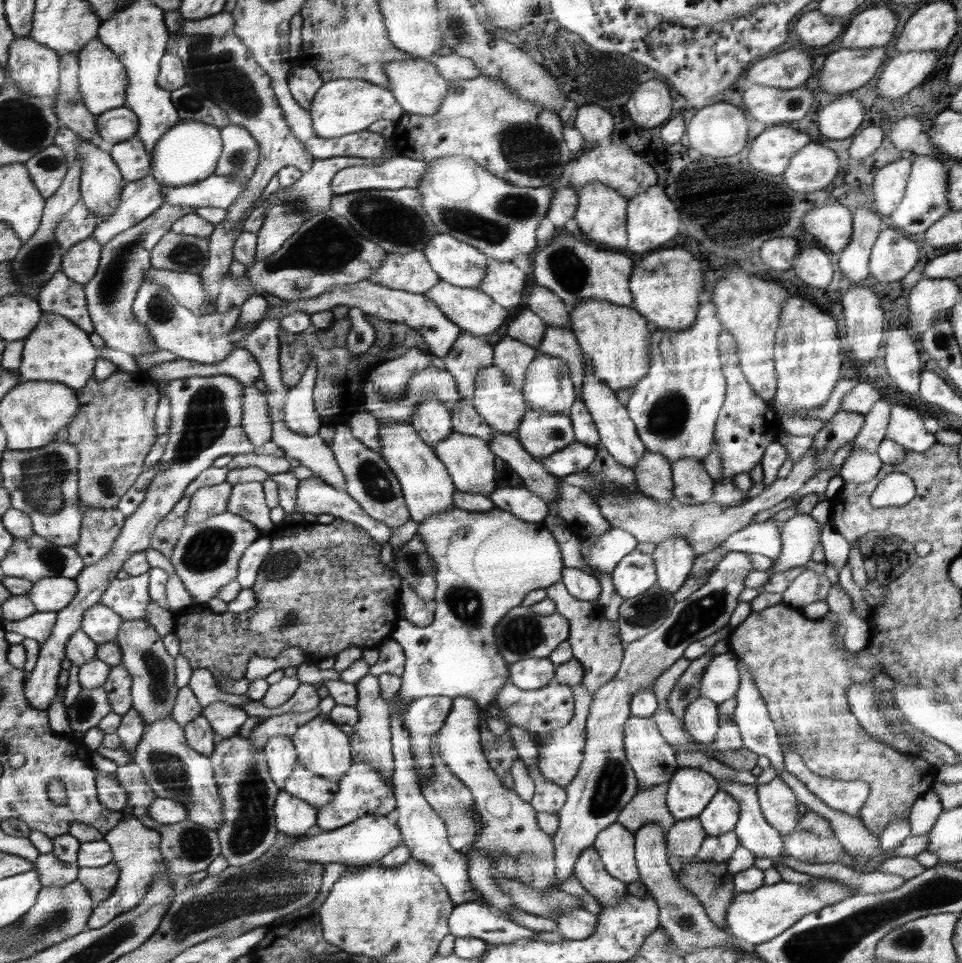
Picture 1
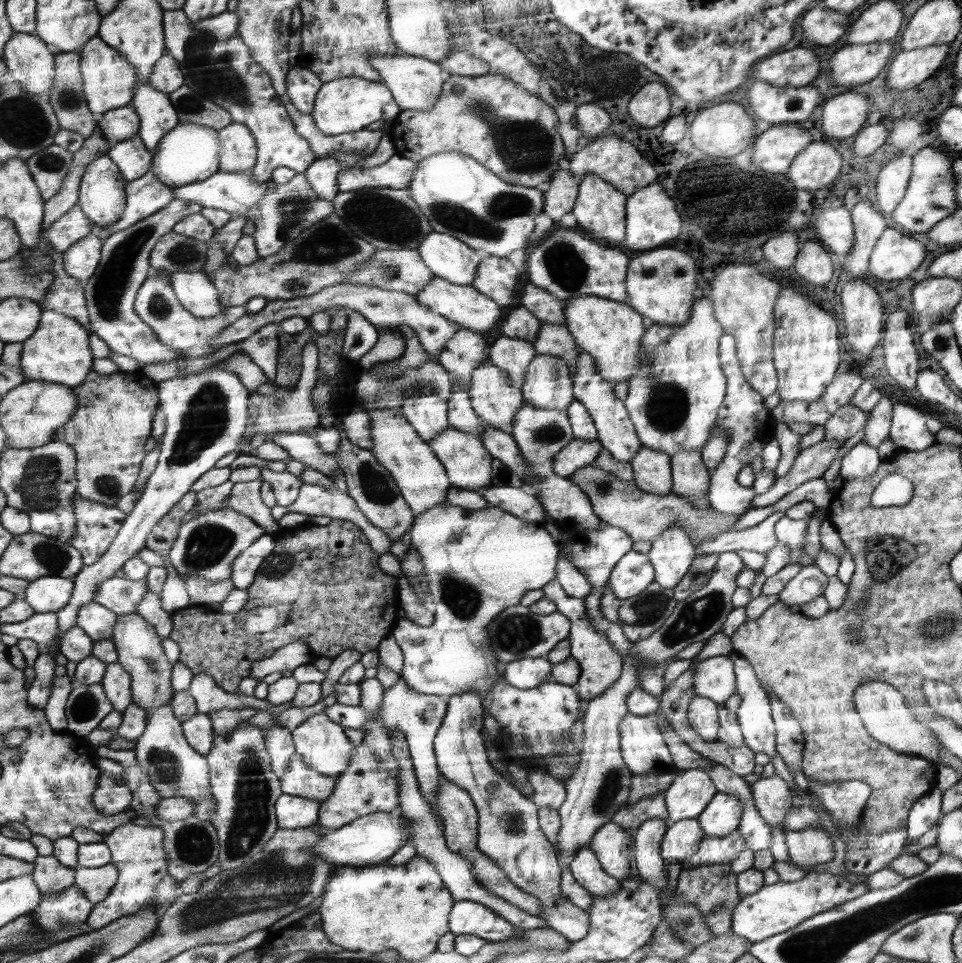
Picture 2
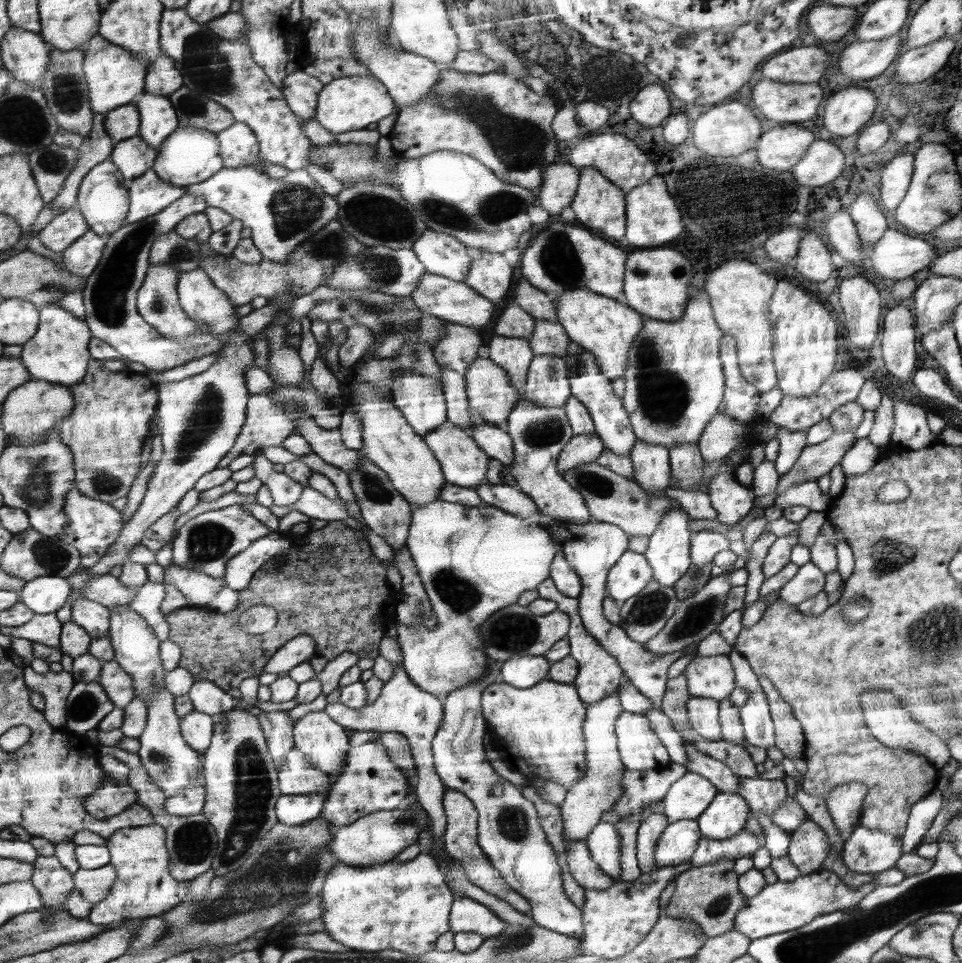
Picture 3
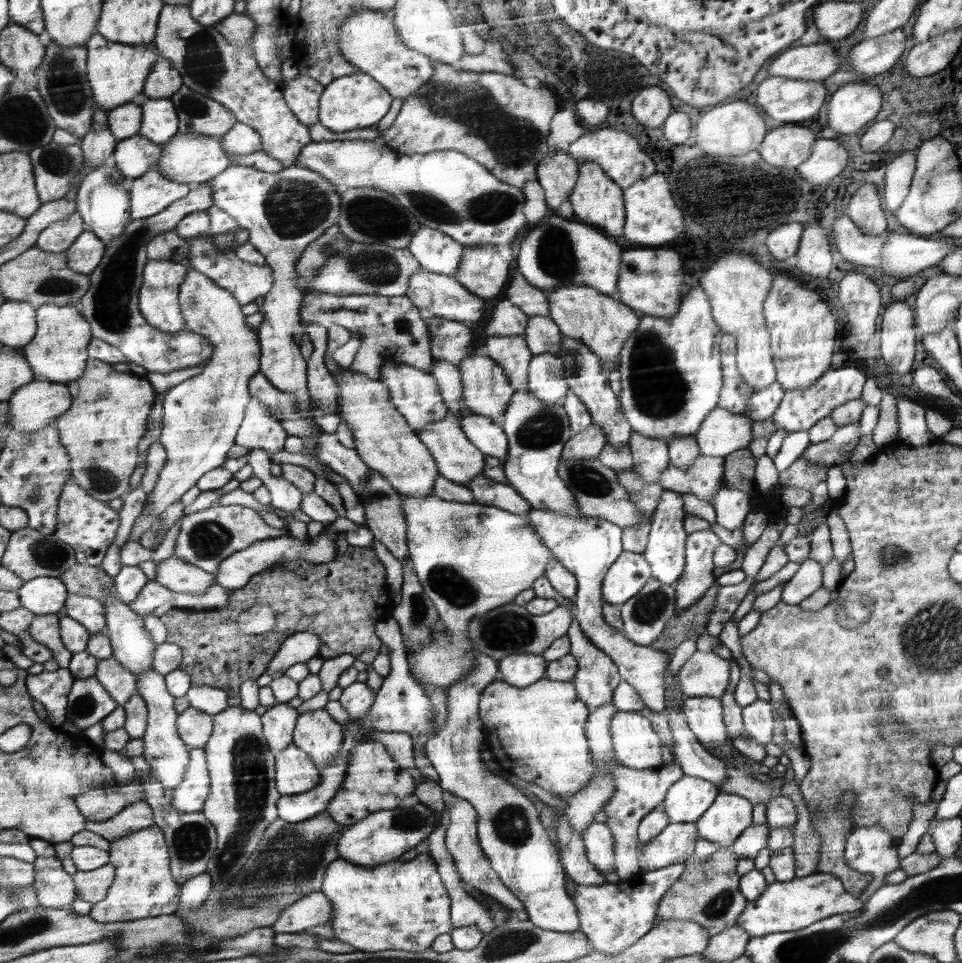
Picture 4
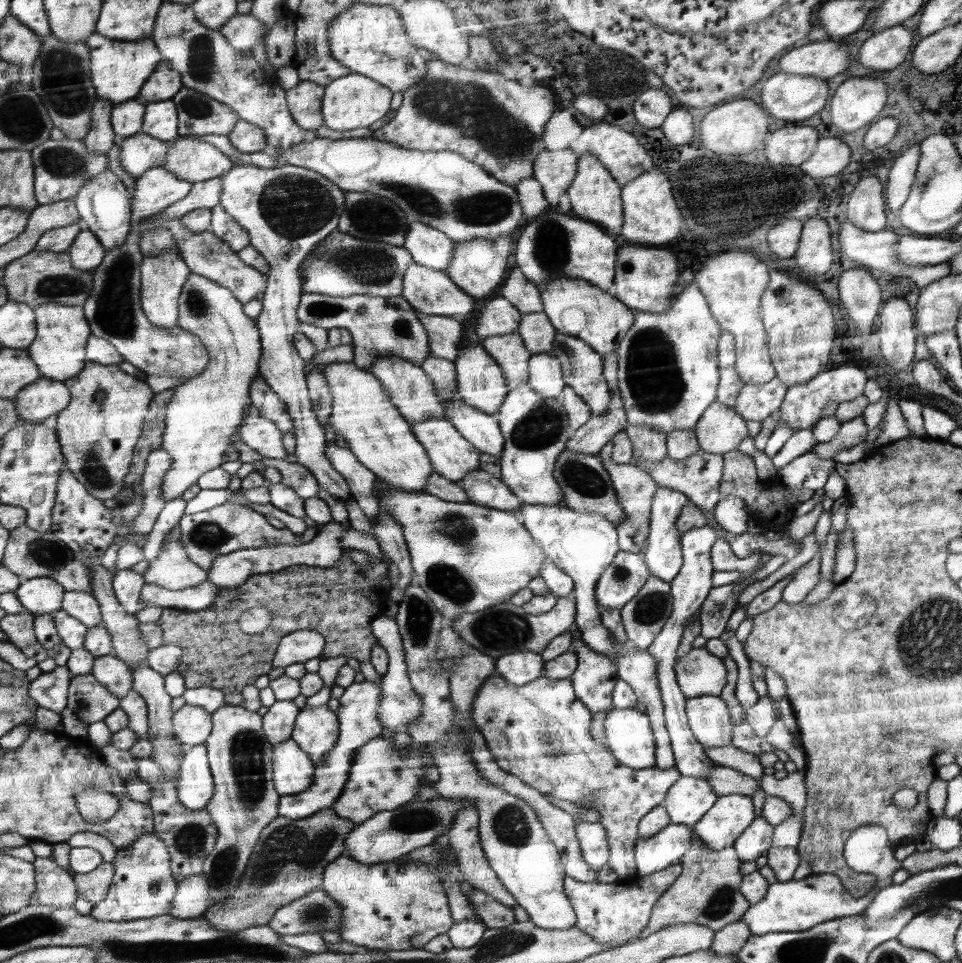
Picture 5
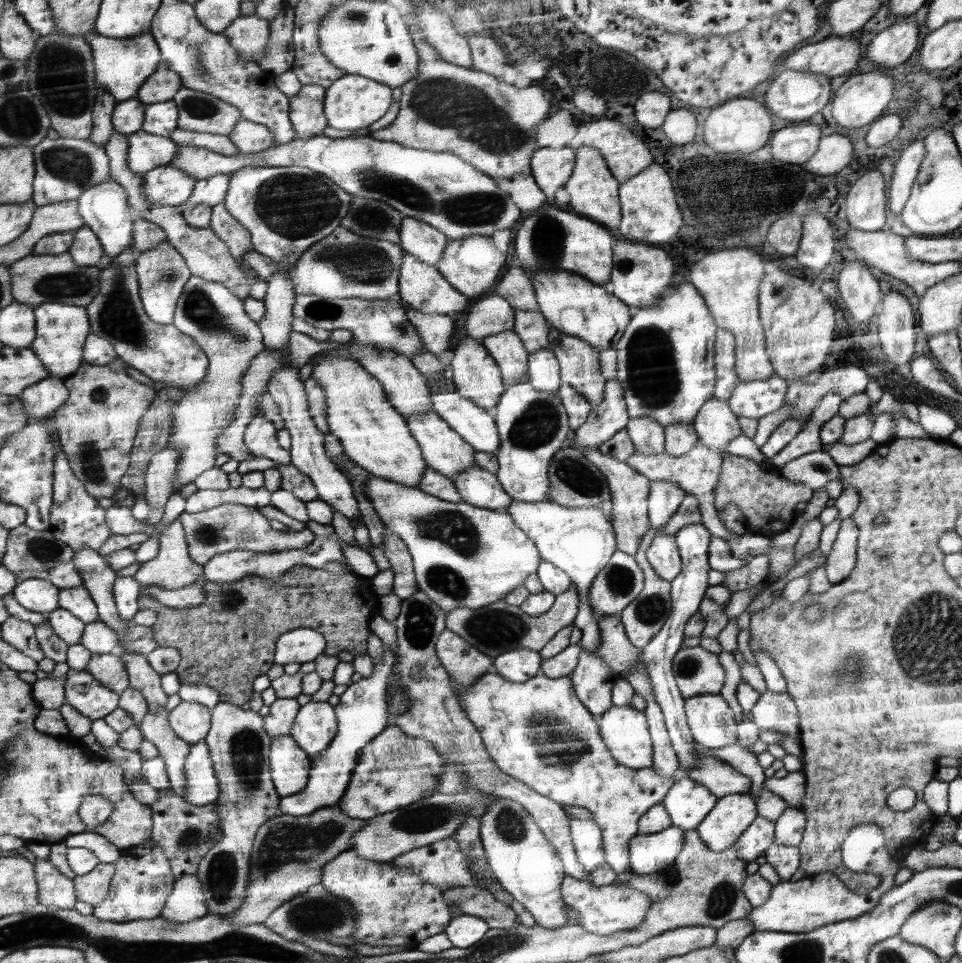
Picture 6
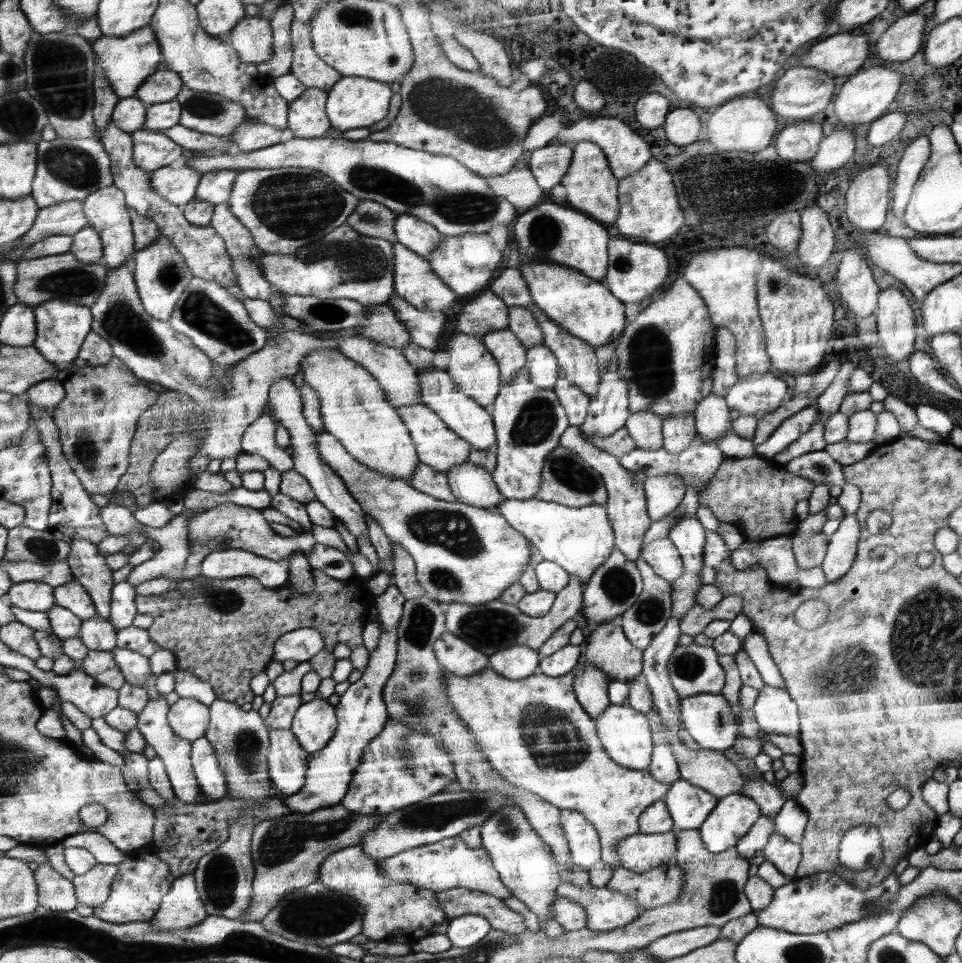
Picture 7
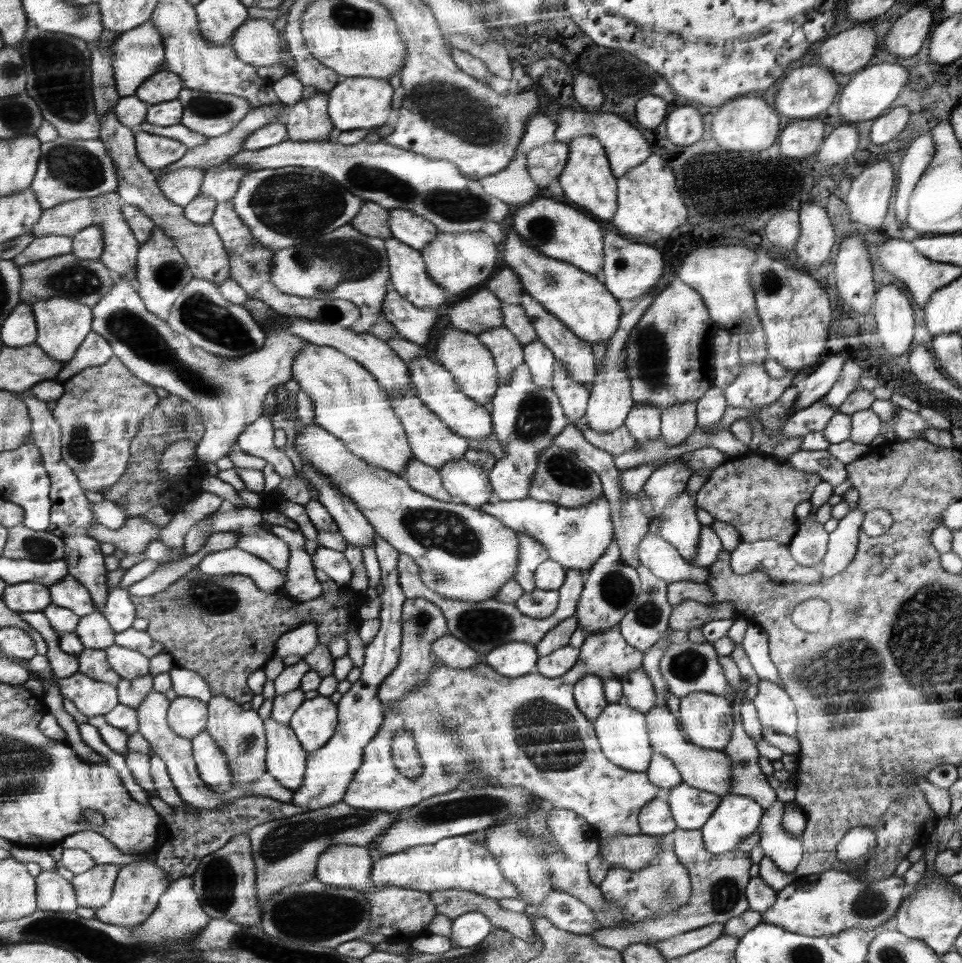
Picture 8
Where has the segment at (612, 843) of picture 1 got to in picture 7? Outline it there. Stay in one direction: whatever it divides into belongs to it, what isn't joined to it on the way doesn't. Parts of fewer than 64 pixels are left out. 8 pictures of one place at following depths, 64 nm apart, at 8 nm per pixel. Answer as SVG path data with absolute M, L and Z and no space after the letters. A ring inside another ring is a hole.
M562 809L561 826L576 867L588 871L593 864L601 860L598 832L582 814L574 810Z

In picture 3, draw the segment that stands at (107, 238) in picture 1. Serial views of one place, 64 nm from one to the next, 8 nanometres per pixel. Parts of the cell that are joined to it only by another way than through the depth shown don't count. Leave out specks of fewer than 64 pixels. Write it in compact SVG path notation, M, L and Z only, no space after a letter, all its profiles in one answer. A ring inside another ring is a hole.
M154 169L135 179L129 190L131 209L124 226L161 213L188 194L188 187L162 180Z

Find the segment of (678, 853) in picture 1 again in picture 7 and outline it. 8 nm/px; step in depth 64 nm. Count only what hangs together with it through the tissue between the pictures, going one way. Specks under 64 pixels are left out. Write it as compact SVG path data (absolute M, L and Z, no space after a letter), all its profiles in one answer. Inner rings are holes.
M677 831L636 834L621 842L618 848L620 865L633 873L653 872L669 860L677 850Z

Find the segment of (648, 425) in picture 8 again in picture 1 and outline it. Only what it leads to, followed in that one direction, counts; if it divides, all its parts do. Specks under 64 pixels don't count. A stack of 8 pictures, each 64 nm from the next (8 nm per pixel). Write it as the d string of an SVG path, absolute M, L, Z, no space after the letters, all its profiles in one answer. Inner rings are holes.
M647 451L633 472L636 488L644 496L650 496L658 502L675 498L671 462L667 461L664 456Z

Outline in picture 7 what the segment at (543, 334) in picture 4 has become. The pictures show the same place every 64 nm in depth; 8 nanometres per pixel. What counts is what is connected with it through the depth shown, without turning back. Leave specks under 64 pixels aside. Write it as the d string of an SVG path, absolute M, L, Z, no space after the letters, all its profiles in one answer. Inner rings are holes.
M509 307L510 329L526 349L532 349L534 346L544 345L543 330L539 326L538 318L526 307Z

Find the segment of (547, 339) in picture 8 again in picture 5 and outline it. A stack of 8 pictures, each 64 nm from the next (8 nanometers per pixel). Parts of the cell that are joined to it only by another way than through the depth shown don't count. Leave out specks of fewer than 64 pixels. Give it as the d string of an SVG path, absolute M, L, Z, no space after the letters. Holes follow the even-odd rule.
M561 334L550 353L560 362L564 382L581 396L584 403L590 408L592 416L606 415L611 406L613 394L611 394L611 389L603 376L604 356L590 348L581 339Z

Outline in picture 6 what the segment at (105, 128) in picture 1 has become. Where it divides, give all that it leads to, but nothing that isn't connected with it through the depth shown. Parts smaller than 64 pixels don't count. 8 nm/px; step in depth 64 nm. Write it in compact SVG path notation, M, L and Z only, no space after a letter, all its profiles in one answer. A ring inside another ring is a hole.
M140 98L119 103L114 113L116 130L126 136L142 131L147 119L147 110L148 105Z

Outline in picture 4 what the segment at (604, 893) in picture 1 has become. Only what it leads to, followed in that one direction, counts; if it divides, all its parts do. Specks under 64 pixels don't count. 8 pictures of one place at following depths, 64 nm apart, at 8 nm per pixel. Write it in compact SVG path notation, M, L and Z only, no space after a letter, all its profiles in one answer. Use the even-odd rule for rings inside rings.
M561 811L557 817L557 844L558 851L562 856L565 875L574 883L585 886L603 886L607 880L597 870L595 864L588 861L583 839L572 831L566 816Z

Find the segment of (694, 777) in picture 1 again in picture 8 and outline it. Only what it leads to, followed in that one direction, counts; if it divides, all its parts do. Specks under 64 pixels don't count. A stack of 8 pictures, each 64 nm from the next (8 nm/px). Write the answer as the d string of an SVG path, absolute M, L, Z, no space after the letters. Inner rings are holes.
M681 782L669 790L668 804L677 829L702 829L722 800L720 795Z

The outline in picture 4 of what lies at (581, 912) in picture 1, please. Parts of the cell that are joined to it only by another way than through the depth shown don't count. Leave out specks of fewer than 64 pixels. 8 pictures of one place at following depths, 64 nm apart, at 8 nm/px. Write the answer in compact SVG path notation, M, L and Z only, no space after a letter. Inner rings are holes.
M476 650L476 666L470 670L470 674L466 678L458 680L447 690L448 715L446 715L446 723L436 735L433 735L424 744L426 757L438 773L438 783L440 783L442 790L447 795L462 797L474 806L477 813L477 836L480 847L490 861L491 868L498 874L500 881L524 903L524 910L529 914L529 920L544 930L576 932L576 930L580 930L578 909L566 891L567 878L563 864L558 857L559 852L549 840L549 835L540 823L537 808L524 793L516 789L503 776L494 775L486 767L486 763L482 761L480 748L485 744L486 736L485 731L482 730L484 725L482 725L482 718L478 715L478 706L485 688L498 679L498 661Z

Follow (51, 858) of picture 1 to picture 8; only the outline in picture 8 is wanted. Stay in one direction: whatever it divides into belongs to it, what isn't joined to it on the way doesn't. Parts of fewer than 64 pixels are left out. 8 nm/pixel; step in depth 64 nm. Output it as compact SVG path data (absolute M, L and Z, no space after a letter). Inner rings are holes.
M44 870L37 878L39 887L39 909L77 912L80 908L77 891L70 880L57 871Z

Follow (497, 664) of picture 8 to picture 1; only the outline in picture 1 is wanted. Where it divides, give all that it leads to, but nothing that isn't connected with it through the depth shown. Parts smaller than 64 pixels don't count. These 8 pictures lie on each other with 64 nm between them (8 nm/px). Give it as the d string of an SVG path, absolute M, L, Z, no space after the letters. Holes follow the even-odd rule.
M526 658L509 664L509 682L522 690L538 690L556 677L557 665L549 658Z

